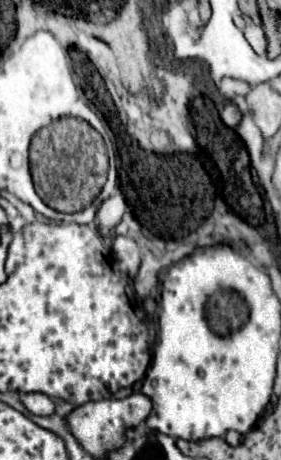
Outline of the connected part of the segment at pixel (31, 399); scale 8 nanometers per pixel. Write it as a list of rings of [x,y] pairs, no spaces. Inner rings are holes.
[[[38,392],[22,394],[20,400],[32,414],[38,414],[38,416],[52,416],[54,410],[56,410],[54,402],[46,394],[38,394]]]

